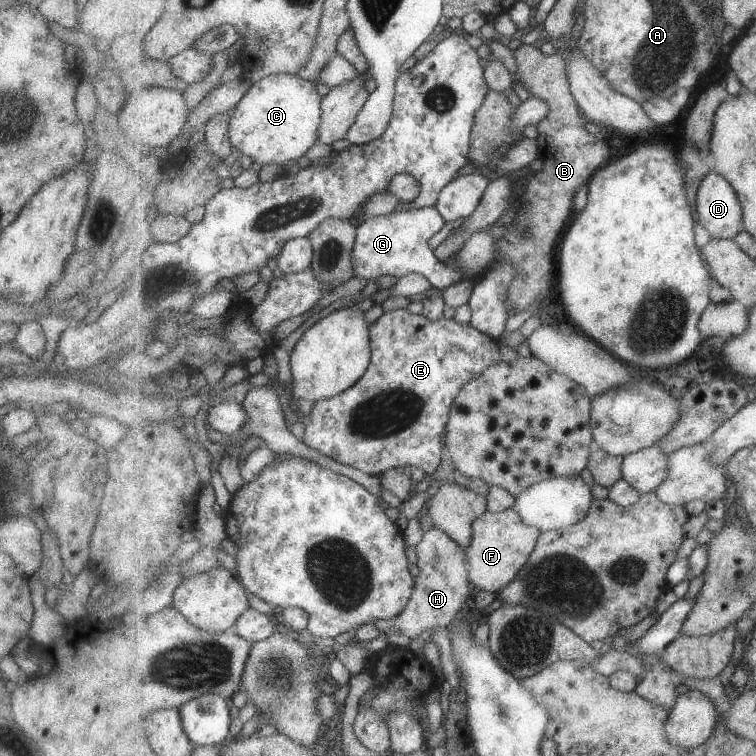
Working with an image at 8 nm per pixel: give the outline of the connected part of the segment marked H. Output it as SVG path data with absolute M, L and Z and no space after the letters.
M434 527L424 533L422 539L416 544L416 556L418 557L416 565L420 571L416 577L412 600L409 601L405 610L399 616L393 618L393 620L377 622L377 628L382 630L383 633L393 632L395 630L395 632L403 632L409 638L415 638L426 635L428 630L433 627L447 628L453 622L455 614L461 610L463 602L469 597L474 597L475 593L473 590L475 589L471 585L471 582L469 582L467 554L465 554L465 550L459 542L453 540L445 530Z

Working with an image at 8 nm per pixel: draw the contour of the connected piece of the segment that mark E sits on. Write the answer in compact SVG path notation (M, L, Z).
M407 309L385 312L377 322L371 324L369 336L372 353L367 372L345 392L313 404L311 422L305 427L302 441L323 456L378 478L386 470L399 467L409 471L421 468L428 477L437 470L444 460L442 457L448 454L445 428L449 424L449 412L455 398L473 377L477 378L489 366L501 362L500 344L472 324L461 324L454 318L444 317L435 321L422 314L411 314Z

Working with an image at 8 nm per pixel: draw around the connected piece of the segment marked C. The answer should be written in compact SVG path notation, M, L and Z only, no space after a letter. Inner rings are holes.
M274 74L254 83L231 117L229 136L234 148L262 165L304 161L303 154L319 140L324 97L315 84L292 74Z

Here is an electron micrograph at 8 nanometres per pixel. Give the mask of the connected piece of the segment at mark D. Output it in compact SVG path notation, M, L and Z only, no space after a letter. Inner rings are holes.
M714 170L709 172L709 176L703 178L699 192L696 196L696 211L698 214L698 224L705 228L711 238L734 239L741 231L745 231L744 208L741 200L733 186L725 180L723 176Z

